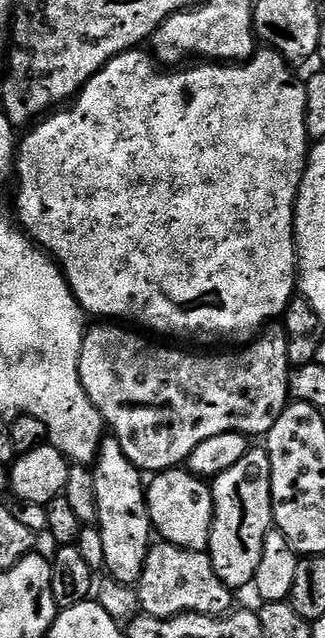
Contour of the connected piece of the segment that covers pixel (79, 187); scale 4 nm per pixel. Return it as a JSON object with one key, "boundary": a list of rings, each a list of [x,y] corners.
{"boundary":[[[136,49],[113,57],[79,90],[70,105],[48,114],[24,134],[28,134],[24,139],[22,136],[17,147],[18,222],[58,263],[71,292],[88,316],[99,315],[95,317],[103,321],[140,323],[135,325],[163,335],[232,335],[243,339],[239,341],[250,341],[268,325],[282,320],[297,295],[295,202],[309,154],[307,88],[295,80],[292,64],[270,49],[256,50],[252,59],[238,65],[191,65],[186,69],[160,69],[156,60],[144,51]]]}

